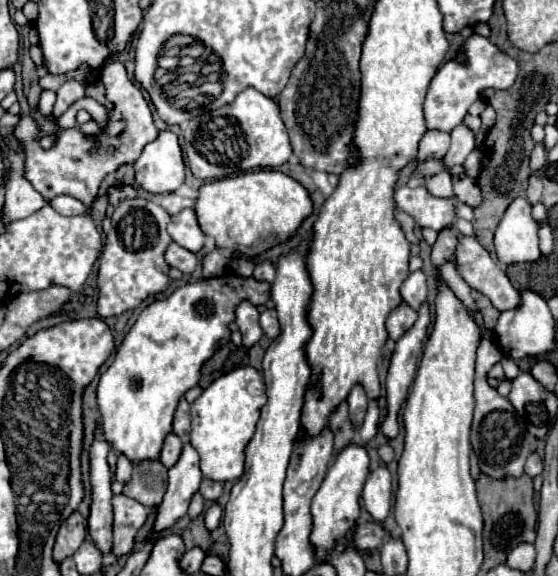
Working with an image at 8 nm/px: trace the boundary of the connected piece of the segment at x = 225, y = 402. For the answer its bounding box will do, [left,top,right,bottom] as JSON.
[190,368,266,482]

